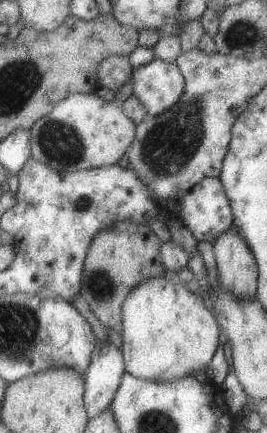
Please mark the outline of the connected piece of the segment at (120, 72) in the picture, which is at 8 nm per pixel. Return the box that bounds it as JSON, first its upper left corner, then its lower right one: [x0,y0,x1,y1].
[99,55,133,92]

